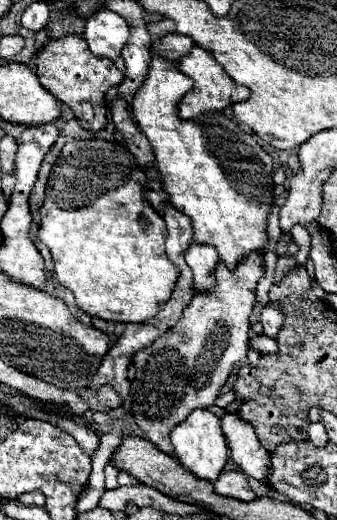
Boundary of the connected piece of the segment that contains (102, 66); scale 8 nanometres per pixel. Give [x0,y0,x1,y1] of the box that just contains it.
[36,36,126,132]

